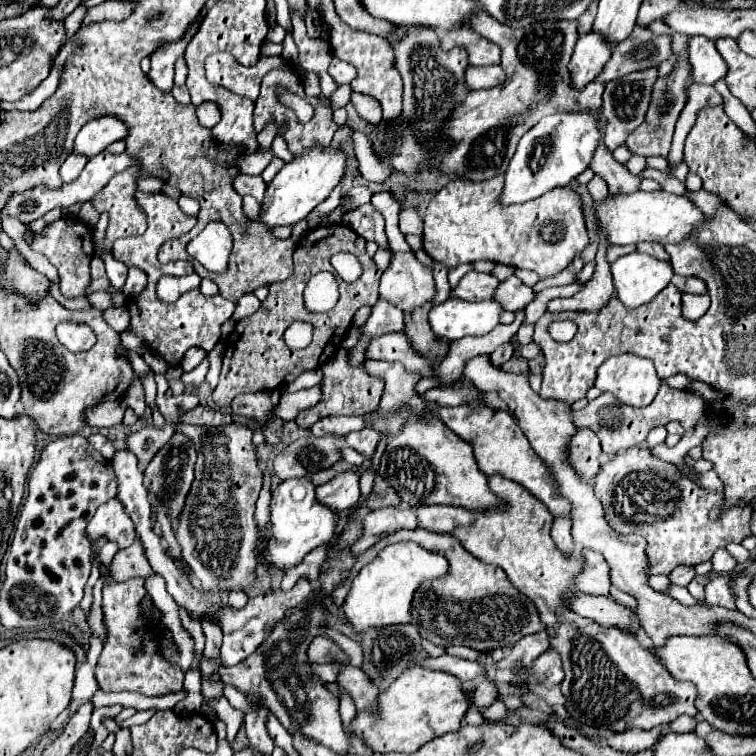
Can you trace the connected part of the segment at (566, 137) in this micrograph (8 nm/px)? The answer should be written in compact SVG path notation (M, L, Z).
M565 112L543 118L521 138L521 144L517 146L517 152L505 172L505 186L499 194L499 202L505 206L519 204L535 200L553 188L567 186L589 166L601 134L603 130L597 128L591 112Z

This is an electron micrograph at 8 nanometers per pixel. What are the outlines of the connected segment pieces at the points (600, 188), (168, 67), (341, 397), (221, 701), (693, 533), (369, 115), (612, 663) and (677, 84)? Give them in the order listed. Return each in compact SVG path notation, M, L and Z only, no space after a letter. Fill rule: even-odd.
M597 176L587 184L587 190L589 190L589 194L593 196L593 200L595 200L595 198L605 198L605 194L609 192L607 186L605 186L605 180L603 180L603 178L597 178Z
M191 26L185 34L185 38L173 42L167 46L167 50L157 50L150 55L151 68L148 74L150 80L157 88L165 90L165 92L171 92L173 88L173 66L175 66L175 60L185 52L191 36L195 34L195 26Z
M345 348L337 350L323 366L321 366L323 378L321 378L321 400L313 406L303 410L297 416L297 426L299 428L311 428L317 420L325 418L325 416L359 416L359 414L367 414L373 412L373 406L379 406L379 400L383 396L385 390L385 382L379 376L371 376L365 372L363 364L359 366L351 366L349 364L349 352Z
M224 695L211 701L204 699L203 703L209 703L214 708L218 717L225 722L227 740L232 744L244 721L245 714L241 710L233 708Z
M645 446L629 448L623 454L613 456L607 464L603 464L595 476L595 494L601 500L605 518L613 530L635 532L647 540L645 554L649 560L649 574L669 574L679 564L697 566L701 562L711 560L711 556L717 548L725 548L731 542L741 544L743 538L751 536L749 518L751 518L753 510L749 506L727 510L719 522L711 522L709 510L713 508L713 492L703 490L701 486L691 482L673 464L653 458L649 448L645 448Z
M351 94L351 104L355 106L357 114L371 122L377 124L381 120L381 104L373 98L373 96L365 96L365 94Z
M499 474L489 476L489 488L503 500L505 510L489 514L473 514L457 506L421 506L417 508L419 528L453 534L475 558L505 570L511 584L531 598L553 634L551 648L563 658L565 680L561 692L567 698L565 708L587 726L609 728L623 732L629 728L651 730L655 726L671 724L677 716L697 716L695 698L697 688L693 682L677 682L653 654L639 644L633 634L597 626L593 620L581 618L571 612L561 596L575 590L573 574L577 574L579 558L571 554L565 558L551 540L551 512L529 490Z
M681 50L675 56L675 68L663 76L657 78L655 86L653 86L653 94L651 94L651 104L649 110L645 114L645 120L641 126L637 126L625 140L625 146L633 152L633 154L641 154L641 156L667 156L671 150L671 138L673 138L673 128L675 122L687 102L687 88L689 88L689 78L691 78L691 64L687 60L687 50Z

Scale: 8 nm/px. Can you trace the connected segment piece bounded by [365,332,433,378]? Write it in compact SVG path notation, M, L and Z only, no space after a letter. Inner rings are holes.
M391 332L391 334L371 338L369 346L365 348L365 358L401 362L407 370L419 372L423 378L433 376L433 368L427 366L425 358L421 358L421 354L413 352L413 348L409 346L409 340L401 332Z

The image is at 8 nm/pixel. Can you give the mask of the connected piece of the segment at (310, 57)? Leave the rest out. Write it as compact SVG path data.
M289 8L289 14L291 14L291 22L293 22L293 38L295 38L295 44L299 50L299 66L307 72L319 74L321 90L323 90L323 96L327 98L327 94L331 94L337 88L333 78L327 74L329 58L333 56L331 46L321 38L317 38L317 40L307 38L303 16L299 12L295 12L293 8Z

